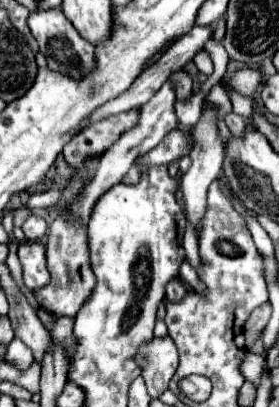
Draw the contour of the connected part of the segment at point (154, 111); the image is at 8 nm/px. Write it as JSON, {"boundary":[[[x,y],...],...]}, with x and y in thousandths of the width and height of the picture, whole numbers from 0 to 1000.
{"boundary":[[[595,199],[595,204],[573,214],[573,224],[502,268],[502,292],[495,292],[487,312],[473,312],[466,322],[452,322],[452,327],[366,381],[358,410],[351,410],[351,420],[344,420],[330,450],[308,459],[294,494],[265,509],[265,518],[287,528],[287,538],[294,538],[301,548],[315,548],[315,533],[323,533],[323,518],[330,518],[344,489],[351,489],[373,469],[387,469],[401,455],[416,455],[416,450],[437,440],[437,430],[452,430],[452,420],[466,420],[466,410],[480,405],[487,386],[530,376],[538,366],[552,366],[552,361],[588,342],[595,327],[609,327],[616,317],[638,317],[645,297],[638,297],[638,287],[631,287],[631,278],[624,278],[624,248],[631,248],[624,214],[609,209],[609,199]]]}

